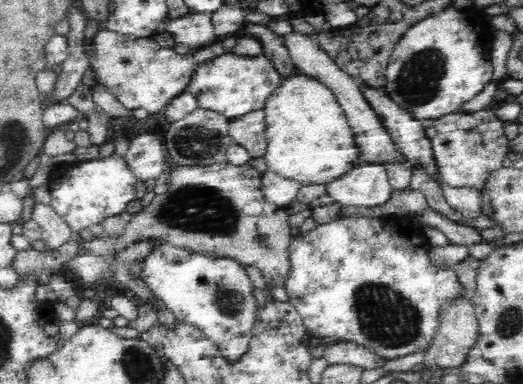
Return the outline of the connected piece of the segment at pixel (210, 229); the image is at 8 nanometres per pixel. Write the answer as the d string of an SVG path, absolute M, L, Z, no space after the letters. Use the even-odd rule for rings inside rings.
M225 161L208 166L173 166L167 190L155 194L151 203L145 209L141 209L139 213L135 213L132 219L125 223L125 227L121 231L108 235L104 230L93 229L79 235L71 235L71 238L77 241L77 246L78 243L84 241L79 247L79 253L91 253L91 255L97 255L97 257L111 257L111 255L115 255L119 251L122 252L134 243L158 240L211 257L233 259L244 266L255 266L261 271L267 286L283 286L286 276L289 275L287 249L295 232L289 225L289 215L285 213L284 207L271 204L267 193L261 189L261 175L262 173L257 172L247 163L233 164ZM249 201L259 201L259 203L264 204L263 213L259 213L259 215L247 213L247 203Z

